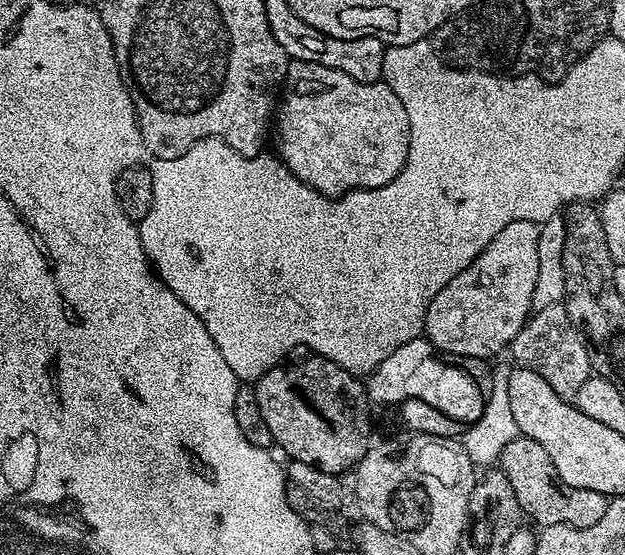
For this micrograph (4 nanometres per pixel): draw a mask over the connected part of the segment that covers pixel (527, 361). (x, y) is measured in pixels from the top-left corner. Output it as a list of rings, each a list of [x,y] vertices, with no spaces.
[[[563,304],[536,310],[520,329],[518,336],[514,336],[511,354],[511,361],[515,365],[530,368],[530,372],[542,376],[542,380],[546,380],[546,384],[550,384],[558,396],[569,400],[575,399],[578,388],[582,388],[582,384],[586,384],[593,373],[592,362],[588,358],[588,345],[574,328]]]

